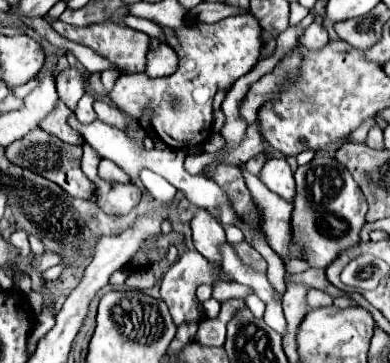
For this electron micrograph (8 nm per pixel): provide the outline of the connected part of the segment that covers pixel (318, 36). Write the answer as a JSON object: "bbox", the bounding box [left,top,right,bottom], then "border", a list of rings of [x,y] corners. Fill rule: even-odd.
{"bbox":[299,19,329,49],"border":[[[317,19],[317,21],[313,21],[305,31],[303,31],[303,37],[299,37],[301,39],[301,43],[305,45],[305,47],[309,47],[309,49],[317,49],[317,47],[321,47],[321,45],[325,45],[327,41],[329,41],[329,37],[327,37],[327,29],[323,27],[323,23]]]}

